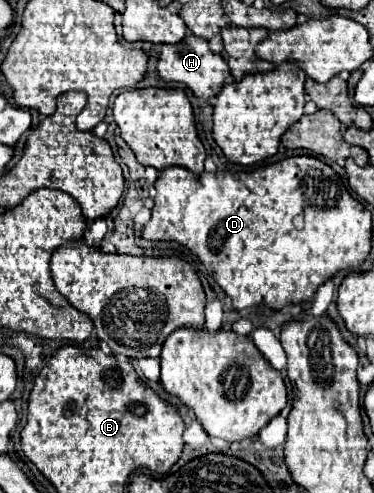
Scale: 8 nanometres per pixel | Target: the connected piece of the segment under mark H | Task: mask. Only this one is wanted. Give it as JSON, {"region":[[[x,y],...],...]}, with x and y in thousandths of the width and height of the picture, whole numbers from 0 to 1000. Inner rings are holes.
{"region":[[[500,67],[489,75],[489,83],[479,83],[479,87],[436,91],[420,140],[425,140],[425,152],[436,164],[495,168],[527,197],[543,197],[543,201],[564,201],[570,193],[580,193],[586,181],[596,176],[602,160],[618,152],[596,112],[570,108],[559,99],[553,83],[537,83],[537,75],[527,75],[516,67]]]}

